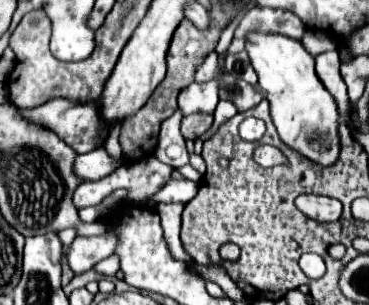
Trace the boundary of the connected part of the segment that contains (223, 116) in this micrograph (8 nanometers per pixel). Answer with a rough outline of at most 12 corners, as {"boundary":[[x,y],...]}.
{"boundary":[[222,99],[214,111],[214,125],[200,139],[212,137],[224,121],[238,113],[236,105]]}

